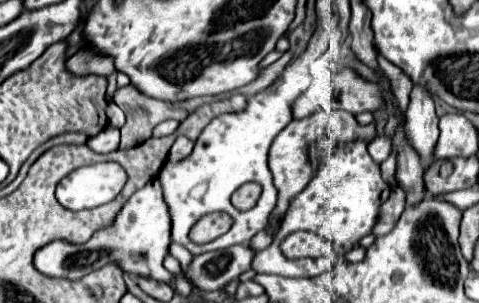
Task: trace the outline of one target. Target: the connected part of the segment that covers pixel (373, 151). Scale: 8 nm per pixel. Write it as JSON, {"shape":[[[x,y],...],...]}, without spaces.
{"shape":[[[376,136],[370,144],[368,144],[368,152],[370,152],[370,156],[374,158],[374,162],[384,162],[386,160],[386,156],[390,156],[390,140],[388,140],[388,136]]]}

